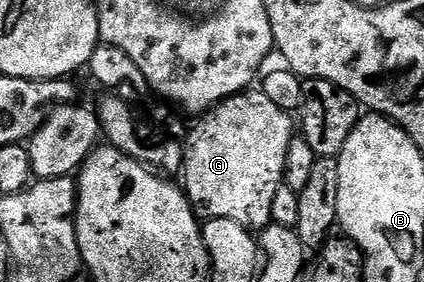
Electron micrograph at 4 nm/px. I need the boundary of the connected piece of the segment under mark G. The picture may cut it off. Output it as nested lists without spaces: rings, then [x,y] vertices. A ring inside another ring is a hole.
[[[249,89],[241,91],[238,95],[231,95],[228,99],[223,99],[211,108],[199,120],[200,123],[186,138],[186,146],[184,148],[184,165],[182,168],[182,176],[184,175],[184,183],[182,182],[182,190],[188,196],[188,201],[192,205],[192,210],[196,212],[201,220],[225,219],[226,221],[238,221],[238,225],[249,229],[263,229],[272,222],[272,206],[274,205],[274,195],[278,193],[278,189],[285,186],[284,172],[286,171],[286,159],[288,150],[290,149],[290,141],[294,138],[292,131],[293,116],[289,112],[278,109],[278,105],[274,105],[274,101],[270,101],[270,97],[266,97],[263,90]]]

